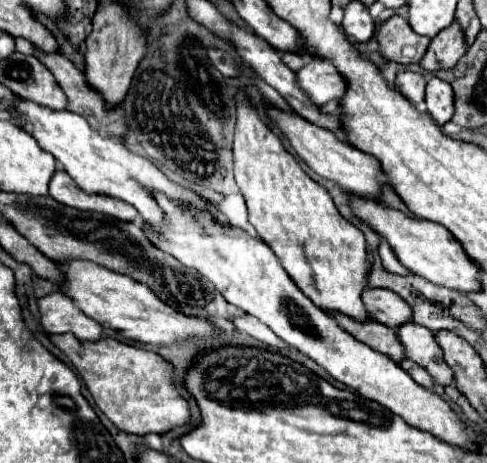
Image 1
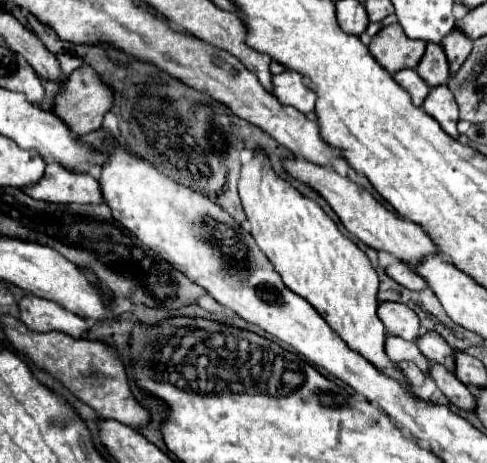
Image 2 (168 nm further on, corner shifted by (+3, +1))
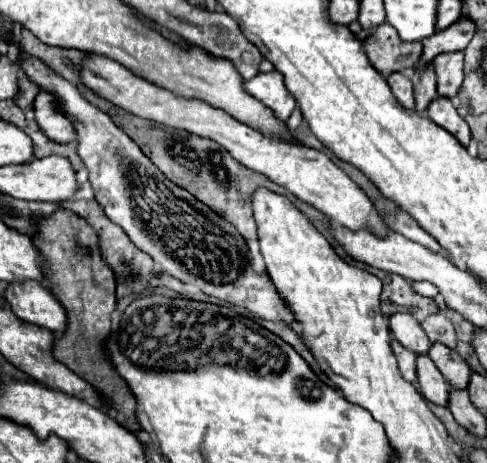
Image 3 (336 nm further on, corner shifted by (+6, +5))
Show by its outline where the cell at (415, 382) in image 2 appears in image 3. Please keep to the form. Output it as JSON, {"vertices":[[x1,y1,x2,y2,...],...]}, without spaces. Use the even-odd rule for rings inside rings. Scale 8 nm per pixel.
{"vertices":[[392,340,392,352,394,352,396,360,398,360,400,374,402,374,408,382,416,384,416,356,414,356,410,350,402,348,396,340]]}

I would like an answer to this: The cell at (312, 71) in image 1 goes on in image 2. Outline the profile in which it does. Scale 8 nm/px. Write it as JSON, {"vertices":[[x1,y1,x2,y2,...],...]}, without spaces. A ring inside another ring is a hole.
{"vertices":[[293,70,273,76,273,94,279,98,281,104,293,106,303,114,311,112,317,100,317,94,311,88,307,88,303,76]]}

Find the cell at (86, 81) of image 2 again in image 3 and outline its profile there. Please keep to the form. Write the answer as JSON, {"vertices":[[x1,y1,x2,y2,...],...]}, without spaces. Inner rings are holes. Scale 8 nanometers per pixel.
{"vertices":[[40,92,34,100,34,116,36,116,36,124,38,128,52,140,58,144,68,144,72,140,76,140,76,130,70,124,70,120,66,120,66,116,56,108,54,98,46,92]]}

